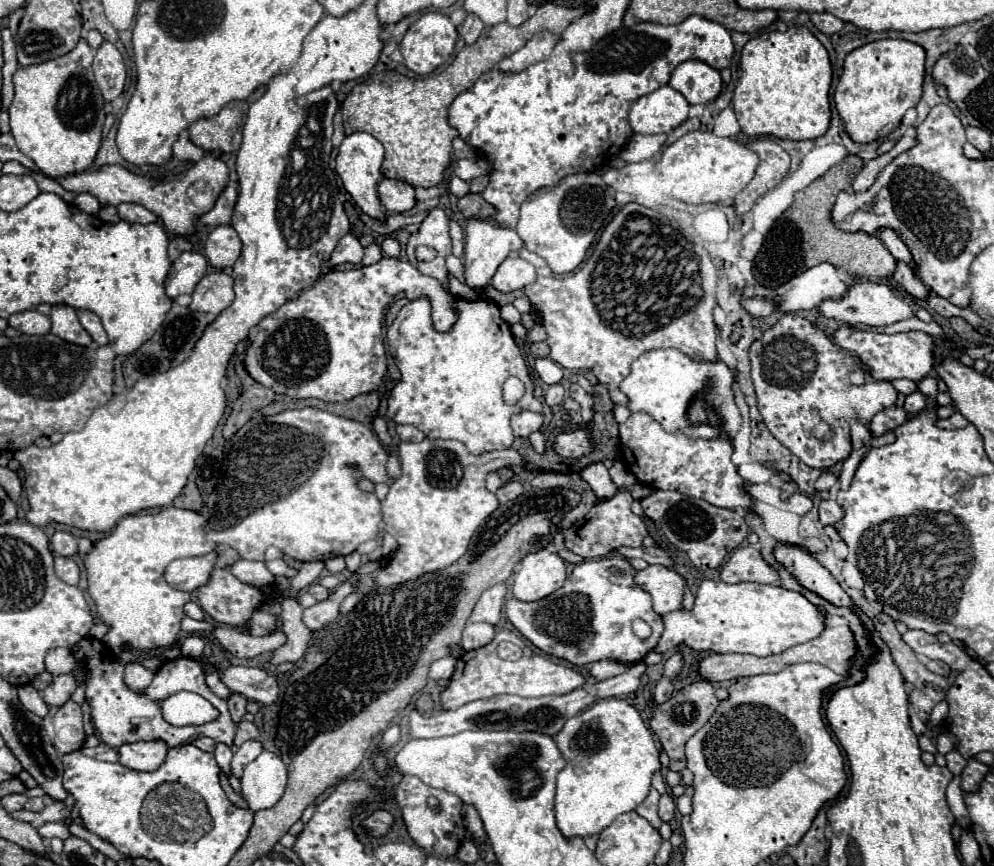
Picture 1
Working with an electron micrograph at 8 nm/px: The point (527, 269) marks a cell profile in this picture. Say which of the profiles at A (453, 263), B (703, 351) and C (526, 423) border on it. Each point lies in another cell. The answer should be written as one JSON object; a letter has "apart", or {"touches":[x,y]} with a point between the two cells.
{"A":"apart","B":{"touches":[529,284]},"C":"apart"}

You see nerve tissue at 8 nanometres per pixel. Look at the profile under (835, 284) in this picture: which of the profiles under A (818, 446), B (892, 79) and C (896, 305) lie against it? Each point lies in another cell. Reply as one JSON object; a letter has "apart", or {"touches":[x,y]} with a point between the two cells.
{"A":{"touches":[791,312]},"B":"apart","C":{"touches":[833,299]}}

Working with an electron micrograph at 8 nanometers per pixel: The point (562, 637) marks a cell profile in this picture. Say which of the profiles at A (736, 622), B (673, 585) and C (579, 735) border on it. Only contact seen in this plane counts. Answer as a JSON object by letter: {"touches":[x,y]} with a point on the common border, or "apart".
{"A":{"touches":[661,633]},"B":{"touches":[646,592]},"C":"apart"}

